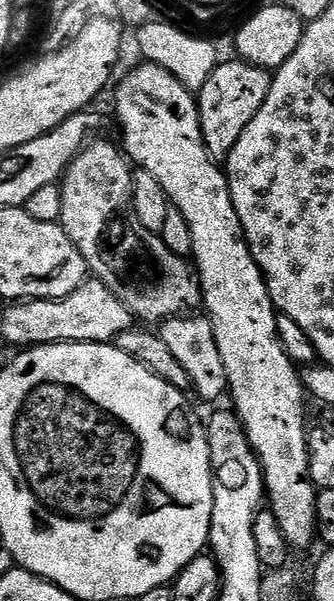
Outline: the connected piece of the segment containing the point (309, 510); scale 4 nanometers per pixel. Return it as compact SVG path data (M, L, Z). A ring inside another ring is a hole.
M142 61L140 65L117 86L117 118L121 121L121 134L125 137L123 149L134 167L151 172L151 176L163 184L163 192L167 192L172 209L179 211L183 220L191 224L191 258L201 281L203 310L213 323L219 356L223 356L223 368L227 368L228 393L231 398L233 394L232 409L245 426L245 434L257 453L261 472L265 476L267 502L275 520L279 520L279 528L283 528L283 536L294 551L305 550L317 538L315 504L318 489L309 478L309 440L305 426L307 395L301 384L301 375L277 335L278 311L259 264L255 264L249 245L245 243L245 233L231 200L225 171L203 140L194 91L188 90L167 68L157 63Z

